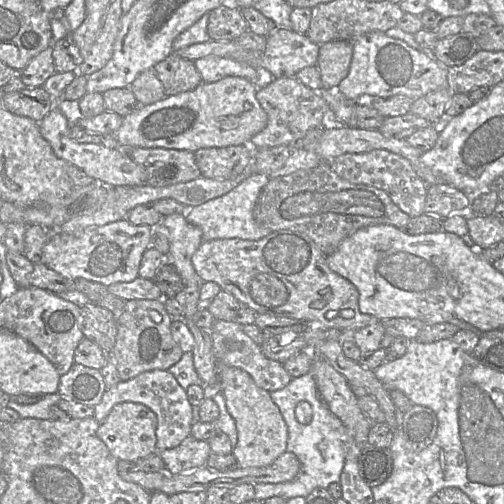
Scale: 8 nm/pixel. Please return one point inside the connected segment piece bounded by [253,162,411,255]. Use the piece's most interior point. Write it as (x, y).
(317, 202)

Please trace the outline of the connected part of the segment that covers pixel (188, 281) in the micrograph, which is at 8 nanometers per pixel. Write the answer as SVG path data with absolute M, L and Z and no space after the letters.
M171 214L162 218L162 223L169 231L169 262L180 275L183 285L195 285L200 290L204 281L195 272L192 256L199 248L202 230L189 223L183 214Z

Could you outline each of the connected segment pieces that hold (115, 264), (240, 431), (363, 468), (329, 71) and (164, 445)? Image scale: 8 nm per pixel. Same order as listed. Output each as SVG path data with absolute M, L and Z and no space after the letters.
M126 219L92 228L80 236L54 232L42 249L41 263L70 280L83 278L106 287L116 283L131 282L138 277L141 259L150 246L150 239L151 226L133 225Z
M218 364L218 389L223 393L227 411L236 424L238 438L232 455L238 467L265 467L287 452L287 425L270 392L257 386L246 371L223 364Z
M370 444L363 445L357 466L361 478L370 488L383 484L393 469L390 448L376 447Z
M335 40L319 45L316 66L319 69L322 90L335 90L339 83L348 75L353 56L352 41Z
M151 370L142 372L127 381L120 381L115 386L106 389L101 401L94 406L94 418L102 422L112 408L122 402L140 403L152 410L157 418L156 448L157 451L177 447L186 437L190 436L192 406L187 393L168 370Z

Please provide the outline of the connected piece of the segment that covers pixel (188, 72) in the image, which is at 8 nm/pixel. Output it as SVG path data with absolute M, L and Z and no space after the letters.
M175 53L155 64L153 68L164 86L166 96L193 90L203 82L194 62Z

